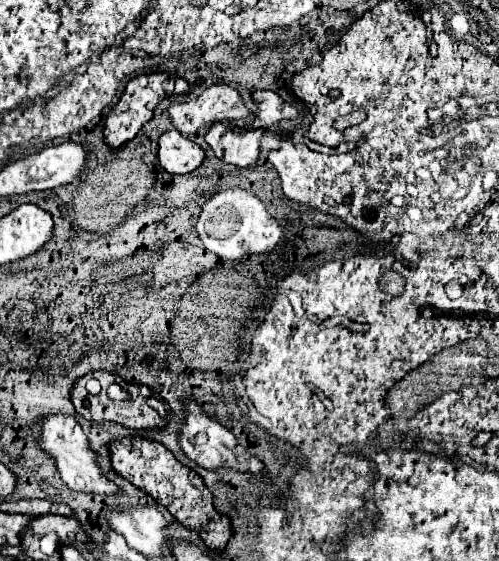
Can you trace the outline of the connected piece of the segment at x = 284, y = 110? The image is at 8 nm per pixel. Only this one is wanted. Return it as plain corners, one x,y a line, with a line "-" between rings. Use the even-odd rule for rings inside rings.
267,90
267,92
255,92
253,100
257,104
257,118
253,126
273,126
281,120
297,118
299,112
291,104
287,104
277,92

